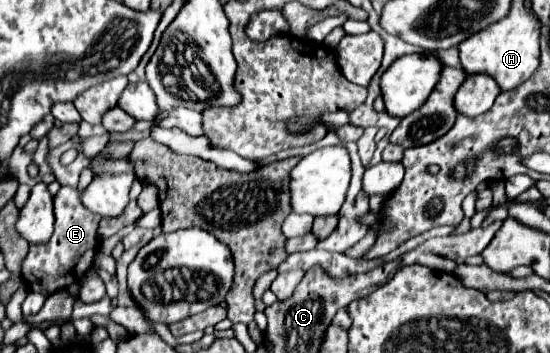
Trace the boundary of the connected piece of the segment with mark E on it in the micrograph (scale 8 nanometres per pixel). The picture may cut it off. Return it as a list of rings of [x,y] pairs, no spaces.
[[[63,186],[55,196],[55,232],[49,242],[39,246],[29,246],[29,254],[23,260],[23,282],[29,292],[39,292],[51,296],[57,290],[79,284],[99,252],[99,222],[101,216],[89,212],[81,200],[79,190]]]

